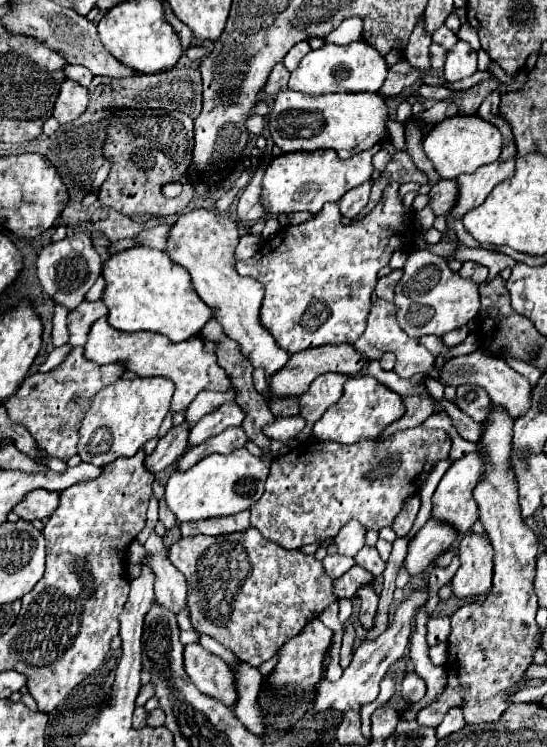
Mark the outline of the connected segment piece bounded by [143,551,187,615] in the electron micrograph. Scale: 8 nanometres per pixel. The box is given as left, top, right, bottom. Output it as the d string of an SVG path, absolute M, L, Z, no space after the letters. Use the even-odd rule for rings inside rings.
M167 551L163 553L147 553L143 559L155 571L155 599L165 609L179 615L181 609L187 607L187 583L183 573L179 573L171 561L167 559Z

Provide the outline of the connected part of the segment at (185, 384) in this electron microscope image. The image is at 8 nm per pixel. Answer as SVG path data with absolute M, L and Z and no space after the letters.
M101 317L93 323L93 327L87 335L83 357L87 357L89 361L95 361L99 365L121 363L127 371L133 371L139 377L159 375L159 377L171 379L175 383L171 411L181 411L181 409L189 407L193 397L197 393L201 393L203 389L227 391L227 387L229 387L229 377L217 365L215 353L205 353L203 351L203 339L201 337L191 337L191 341L183 341L183 343L171 343L161 333L151 333L151 331L125 333L125 331L117 331L107 323L107 317Z

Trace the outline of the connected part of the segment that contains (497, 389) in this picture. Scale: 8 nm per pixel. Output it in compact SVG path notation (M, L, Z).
M479 349L469 353L469 355L463 355L463 357L447 359L445 365L441 369L437 369L437 373L439 373L439 383L443 383L445 387L449 387L449 385L453 385L453 387L457 387L457 385L477 385L477 387L485 389L493 403L503 405L507 411L511 411L513 419L517 419L519 415L523 415L529 409L529 399L531 399L529 381L523 375L519 375L517 371L513 371L503 359L489 357Z

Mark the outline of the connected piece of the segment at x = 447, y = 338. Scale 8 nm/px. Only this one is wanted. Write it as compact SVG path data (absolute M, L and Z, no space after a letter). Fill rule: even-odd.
M463 327L463 329L457 329L457 331L451 331L451 333L443 335L441 339L443 339L443 343L445 343L447 347L455 347L455 345L463 343L463 339L465 339L465 337L467 337L467 327Z

